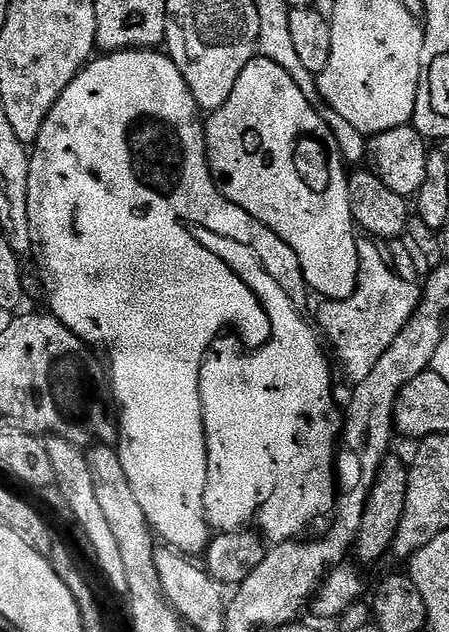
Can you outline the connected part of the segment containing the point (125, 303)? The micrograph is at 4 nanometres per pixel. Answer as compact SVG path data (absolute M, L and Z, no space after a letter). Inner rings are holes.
M125 49L118 53L99 55L61 91L57 103L53 103L53 111L45 119L41 127L41 135L37 135L35 144L30 150L31 166L29 167L29 227L31 228L31 244L34 252L39 253L39 269L43 272L43 289L47 292L47 305L52 317L69 327L73 335L77 335L105 362L109 374L109 388L117 409L117 452L121 459L121 467L125 467L125 475L129 479L129 487L133 487L133 495L137 503L141 503L141 511L145 511L145 519L149 519L151 528L160 542L172 549L178 549L184 555L206 554L213 530L207 524L203 496L207 482L207 436L203 426L203 404L201 403L201 374L207 361L203 358L222 337L243 340L247 353L255 349L263 353L271 341L275 341L275 317L271 317L271 297L263 297L263 293L255 293L247 281L243 281L243 273L235 273L235 265L227 265L215 249L207 249L195 233L203 229L203 233L211 233L211 237L223 237L223 241L235 241L235 245L243 245L256 263L264 267L275 265L297 266L297 255L279 238L269 231L253 215L241 211L213 183L211 168L207 162L207 134L205 121L201 116L199 104L193 99L193 91L183 78L183 72L172 63L166 52L155 49Z

